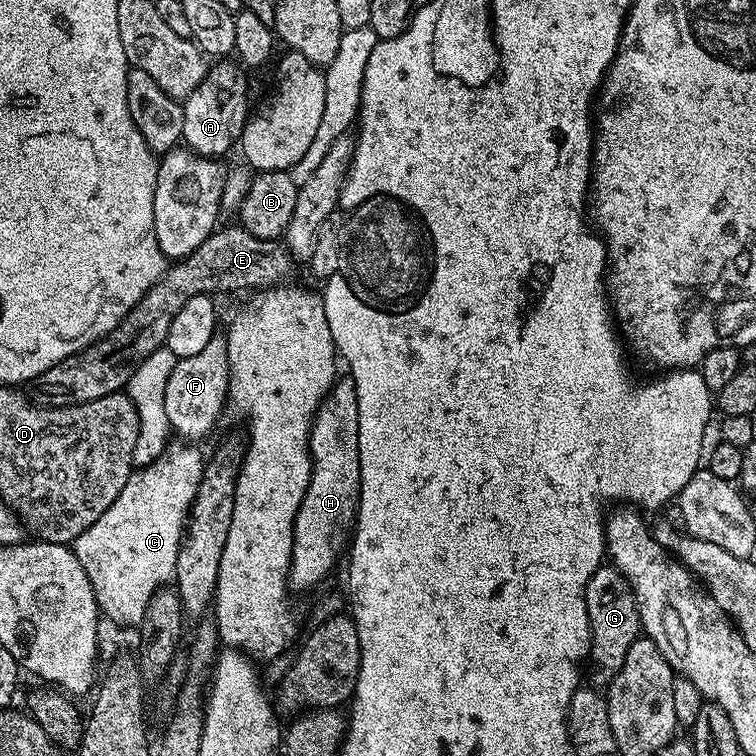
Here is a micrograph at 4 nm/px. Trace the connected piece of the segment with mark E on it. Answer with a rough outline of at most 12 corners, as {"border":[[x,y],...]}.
{"border":[[217,227],[113,332],[31,380],[65,408],[133,383],[190,298],[268,290],[283,243]]}

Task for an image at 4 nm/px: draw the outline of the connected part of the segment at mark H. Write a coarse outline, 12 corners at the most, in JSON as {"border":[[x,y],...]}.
{"border":[[356,383],[308,434],[312,477],[292,531],[293,589],[331,574],[360,498]]}

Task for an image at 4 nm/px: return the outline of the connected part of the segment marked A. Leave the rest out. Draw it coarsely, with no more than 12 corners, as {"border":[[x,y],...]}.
{"border":[[213,63],[182,101],[198,156],[233,151],[250,115],[245,73]]}

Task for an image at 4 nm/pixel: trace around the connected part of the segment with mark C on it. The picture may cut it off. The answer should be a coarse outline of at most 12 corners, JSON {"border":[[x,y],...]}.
{"border":[[172,442],[70,547],[135,629],[176,575],[205,457]]}

